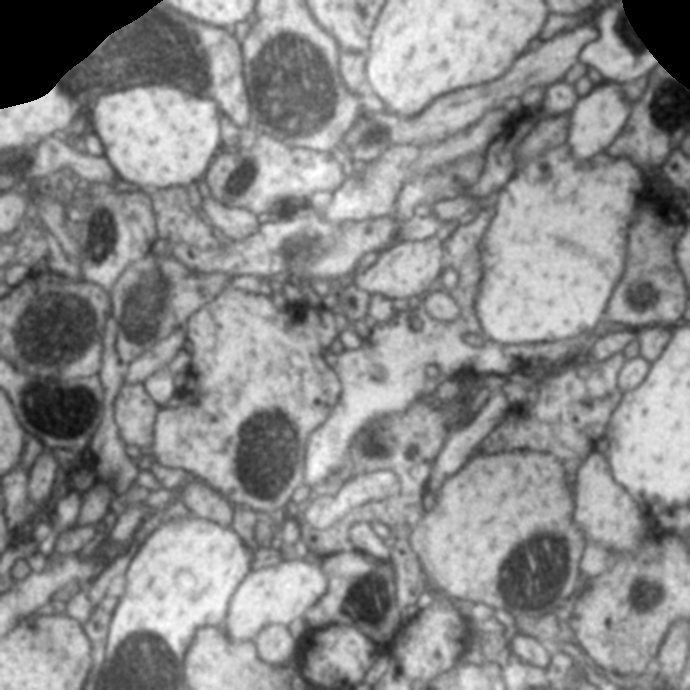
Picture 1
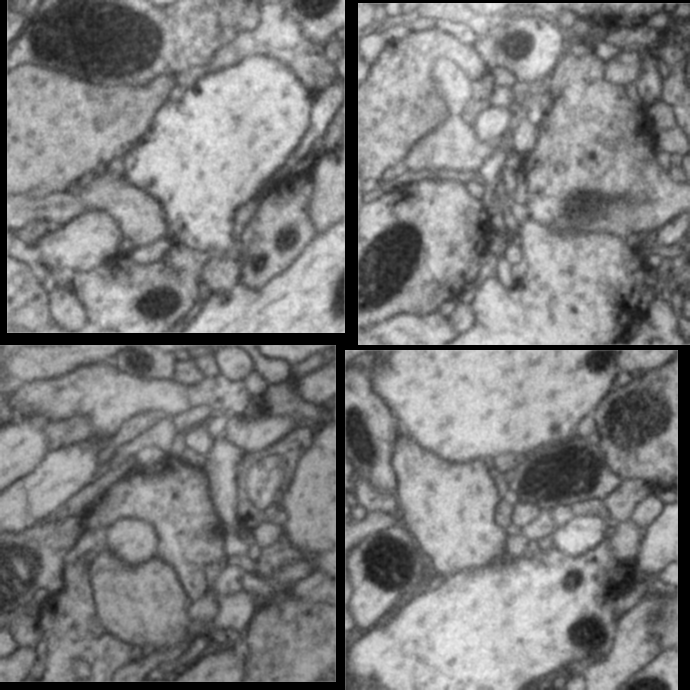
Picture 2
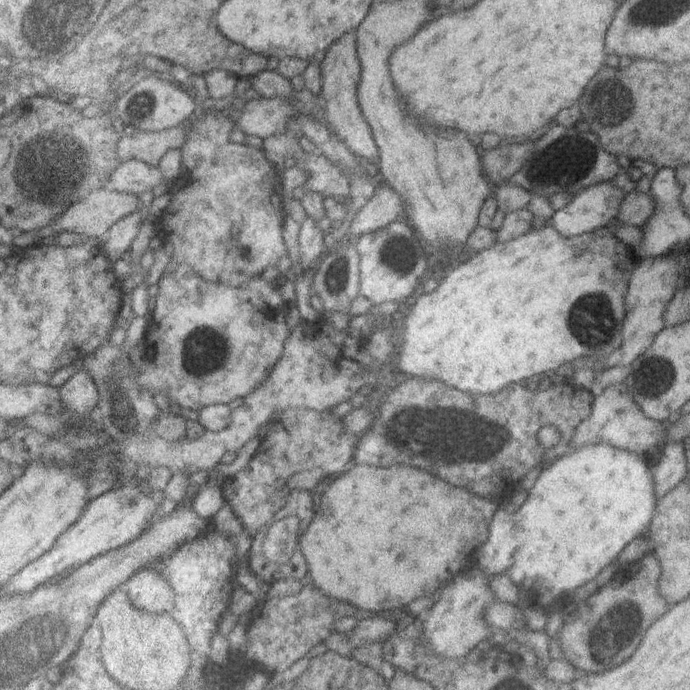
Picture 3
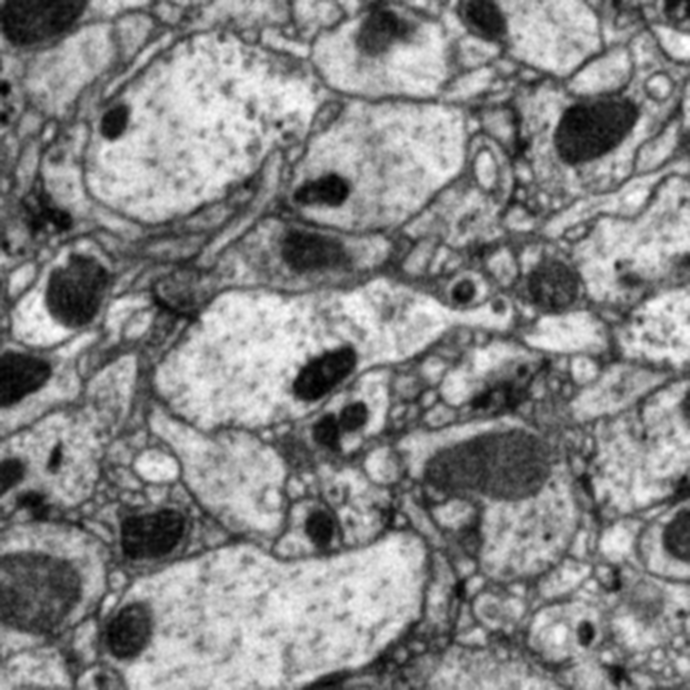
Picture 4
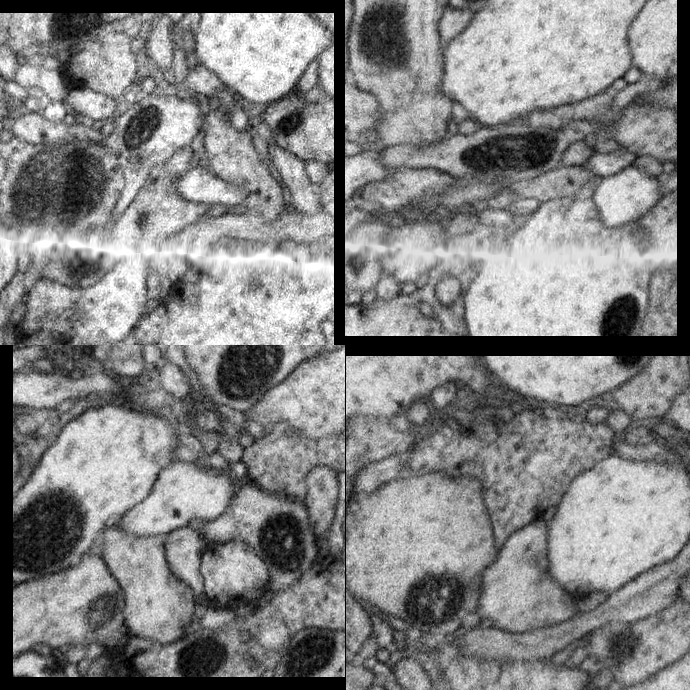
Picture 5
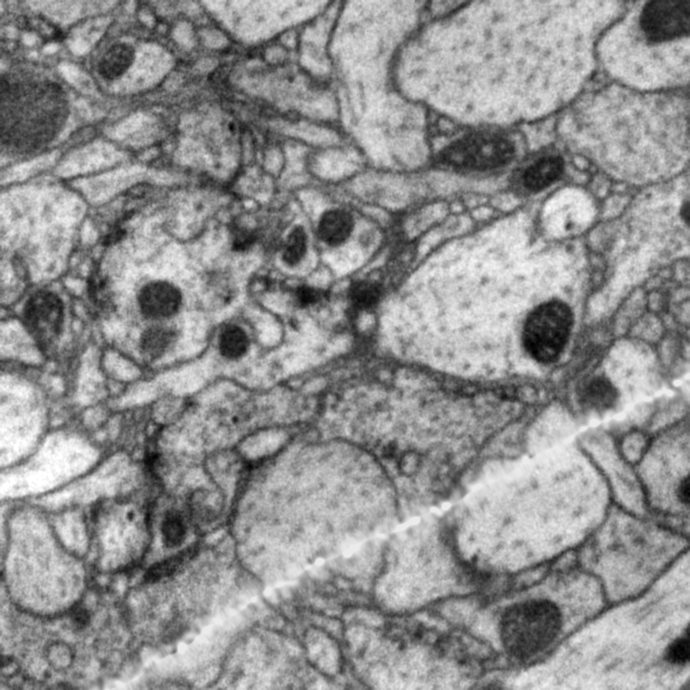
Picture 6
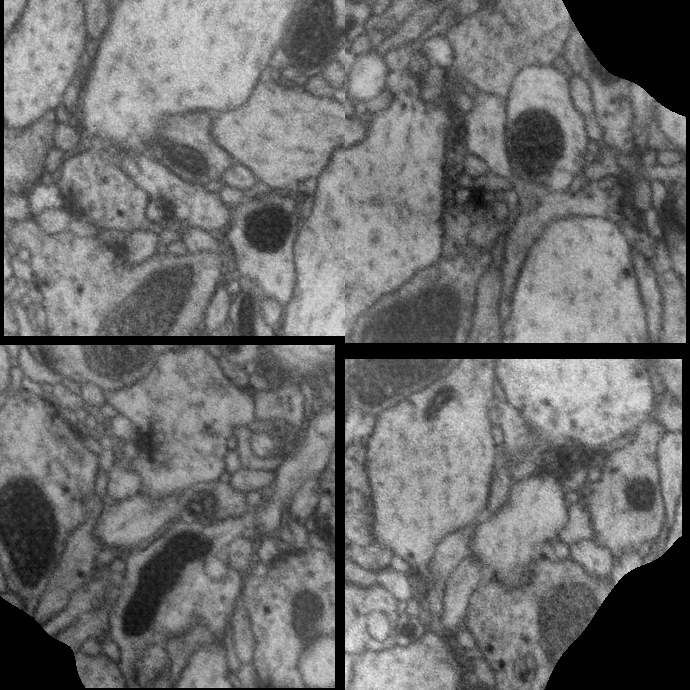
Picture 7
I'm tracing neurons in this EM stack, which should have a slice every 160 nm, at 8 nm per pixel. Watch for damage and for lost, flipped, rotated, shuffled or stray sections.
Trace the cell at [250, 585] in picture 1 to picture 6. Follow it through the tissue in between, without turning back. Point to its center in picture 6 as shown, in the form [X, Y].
[67, 454]

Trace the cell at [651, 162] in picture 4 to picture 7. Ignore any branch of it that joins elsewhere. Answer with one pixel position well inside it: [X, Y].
[244, 635]

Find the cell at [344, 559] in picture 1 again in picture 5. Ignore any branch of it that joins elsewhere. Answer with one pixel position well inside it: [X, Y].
[279, 528]

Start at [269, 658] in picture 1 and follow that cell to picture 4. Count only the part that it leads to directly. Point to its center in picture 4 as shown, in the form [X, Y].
[604, 74]

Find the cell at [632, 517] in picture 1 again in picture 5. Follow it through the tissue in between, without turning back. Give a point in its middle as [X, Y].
[518, 595]

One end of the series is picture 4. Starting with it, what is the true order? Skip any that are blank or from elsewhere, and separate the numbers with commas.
4, 7, 2, 3, 6, 5, 1

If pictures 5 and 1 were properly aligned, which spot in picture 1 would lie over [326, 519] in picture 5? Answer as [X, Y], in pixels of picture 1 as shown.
[390, 577]

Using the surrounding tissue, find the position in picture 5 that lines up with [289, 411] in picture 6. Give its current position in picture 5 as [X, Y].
[368, 454]

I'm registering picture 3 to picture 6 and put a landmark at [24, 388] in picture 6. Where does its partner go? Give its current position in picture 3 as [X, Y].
[97, 442]

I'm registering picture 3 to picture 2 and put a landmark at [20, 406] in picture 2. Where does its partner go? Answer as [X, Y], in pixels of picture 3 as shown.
[19, 483]

